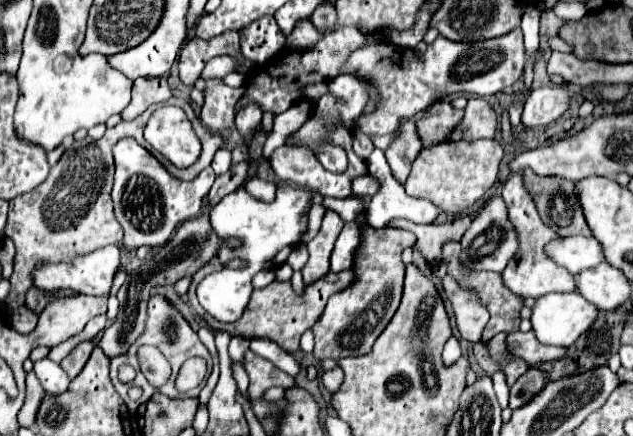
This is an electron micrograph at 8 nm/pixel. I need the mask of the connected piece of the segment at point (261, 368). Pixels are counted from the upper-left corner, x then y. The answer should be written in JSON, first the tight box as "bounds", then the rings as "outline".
{"bounds":[243,351,295,401],"outline":[[[245,351],[243,367],[249,375],[249,389],[247,389],[249,401],[261,401],[269,387],[289,389],[295,383],[293,377],[287,377],[287,373],[275,369],[267,359],[261,359],[251,351]]]}

